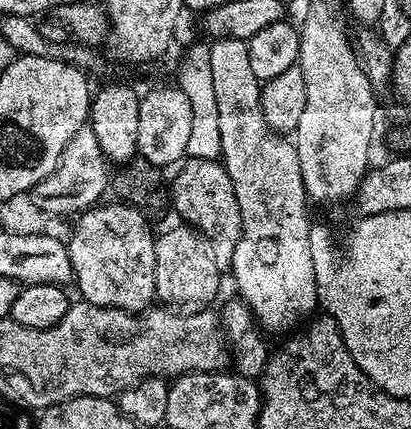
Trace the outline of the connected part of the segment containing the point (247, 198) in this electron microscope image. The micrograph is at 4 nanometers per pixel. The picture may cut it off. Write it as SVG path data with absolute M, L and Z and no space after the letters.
M235 37L217 38L210 45L210 58L212 87L216 94L217 121L220 123L222 148L220 160L234 184L236 203L240 207L242 216L242 237L232 246L231 253L234 254L230 257L230 273L234 276L235 287L238 288L237 296L246 302L257 324L267 334L282 332L285 334L301 326L319 308L316 267L312 267L310 242L312 218L306 214L308 198L304 179L300 175L300 159L294 149L293 140L275 133L264 119L262 85L252 71L252 62L248 60L247 42Z

